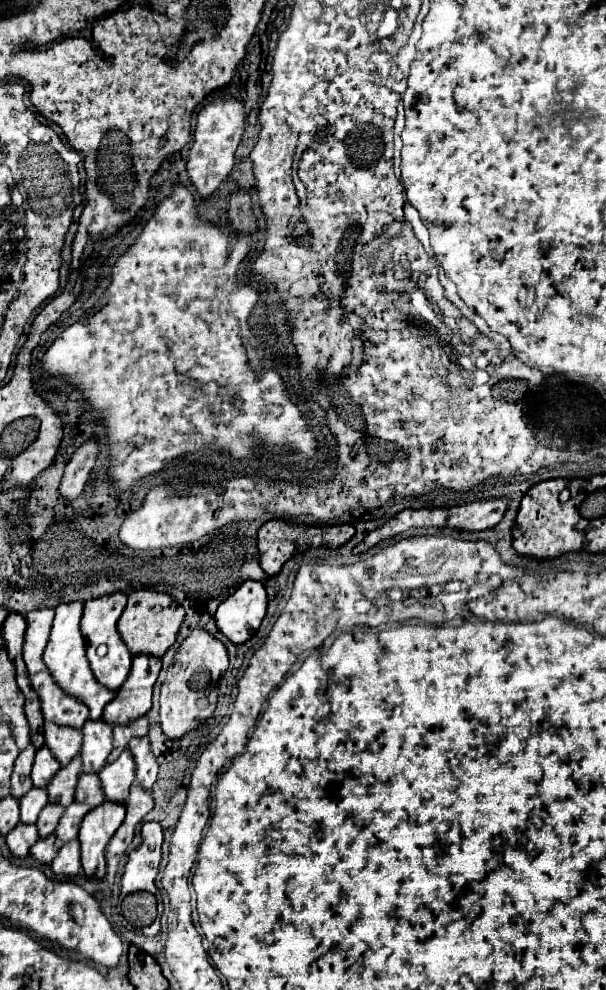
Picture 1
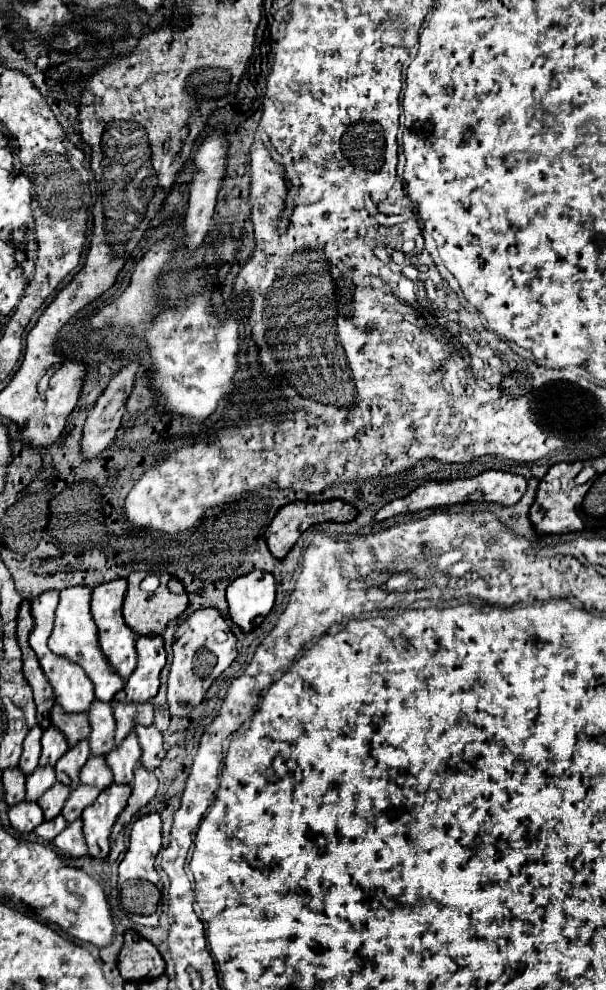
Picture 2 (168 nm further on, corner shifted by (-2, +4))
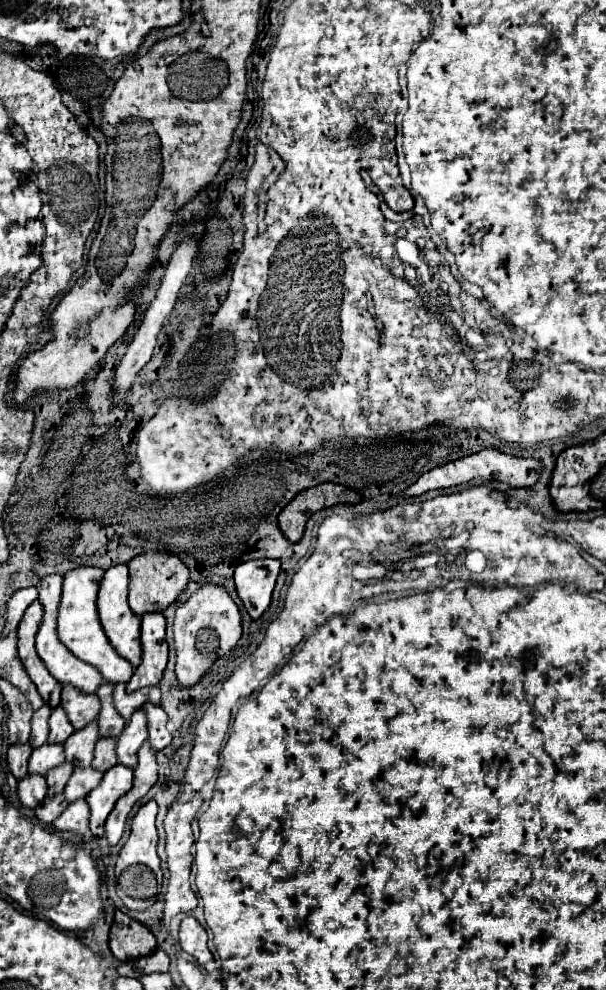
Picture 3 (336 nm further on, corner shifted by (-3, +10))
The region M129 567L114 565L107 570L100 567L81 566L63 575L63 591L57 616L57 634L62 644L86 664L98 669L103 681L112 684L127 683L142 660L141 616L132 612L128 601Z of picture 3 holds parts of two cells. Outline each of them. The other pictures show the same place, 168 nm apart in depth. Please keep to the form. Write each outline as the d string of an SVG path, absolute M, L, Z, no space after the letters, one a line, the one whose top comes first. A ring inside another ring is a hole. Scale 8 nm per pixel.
M127 564L114 565L105 570L97 598L99 619L112 647L118 651L120 656L130 661L132 667L136 669L140 665L143 652L141 646L141 616L136 615L130 609L128 594L129 567Z
M93 566L74 568L63 575L63 591L57 616L57 634L59 640L72 655L100 671L103 681L126 684L132 678L135 669L130 661L120 656L118 651L112 647L99 619L97 598L104 575L104 569Z

